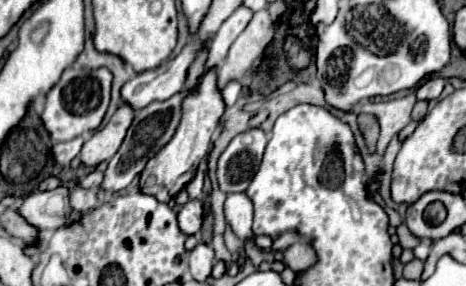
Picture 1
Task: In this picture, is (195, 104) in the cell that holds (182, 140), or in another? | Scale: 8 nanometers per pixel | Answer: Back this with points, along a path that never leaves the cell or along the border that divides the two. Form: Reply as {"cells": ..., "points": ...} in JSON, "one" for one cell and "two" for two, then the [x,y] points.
{"cells":"one","points":[[194,124]]}

